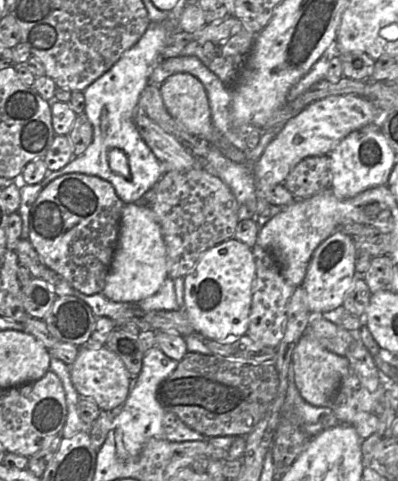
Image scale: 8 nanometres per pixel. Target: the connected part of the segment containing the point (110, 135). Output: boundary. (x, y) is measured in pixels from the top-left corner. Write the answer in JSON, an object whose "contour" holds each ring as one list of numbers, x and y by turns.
{"contour":[[170,16,169,25,150,22,142,37,126,50,119,60,84,91,85,110,93,126,93,140,80,156,74,157,65,167,49,171,37,184,20,183,20,206,22,219,21,239,29,238,29,214,42,189,54,179,69,173,82,173,100,177,114,187,124,204,135,203,151,190,166,172,151,149,142,139,134,122,141,92,149,84,154,68,163,60,161,51,169,33,176,27,176,17]]}

